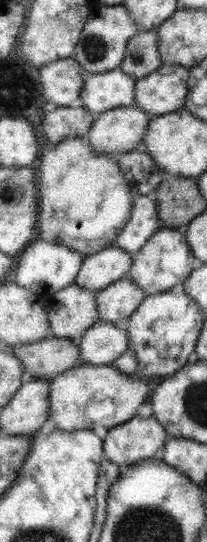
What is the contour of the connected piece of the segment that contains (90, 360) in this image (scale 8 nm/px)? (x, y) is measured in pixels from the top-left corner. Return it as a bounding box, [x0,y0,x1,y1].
[78,320,128,366]

